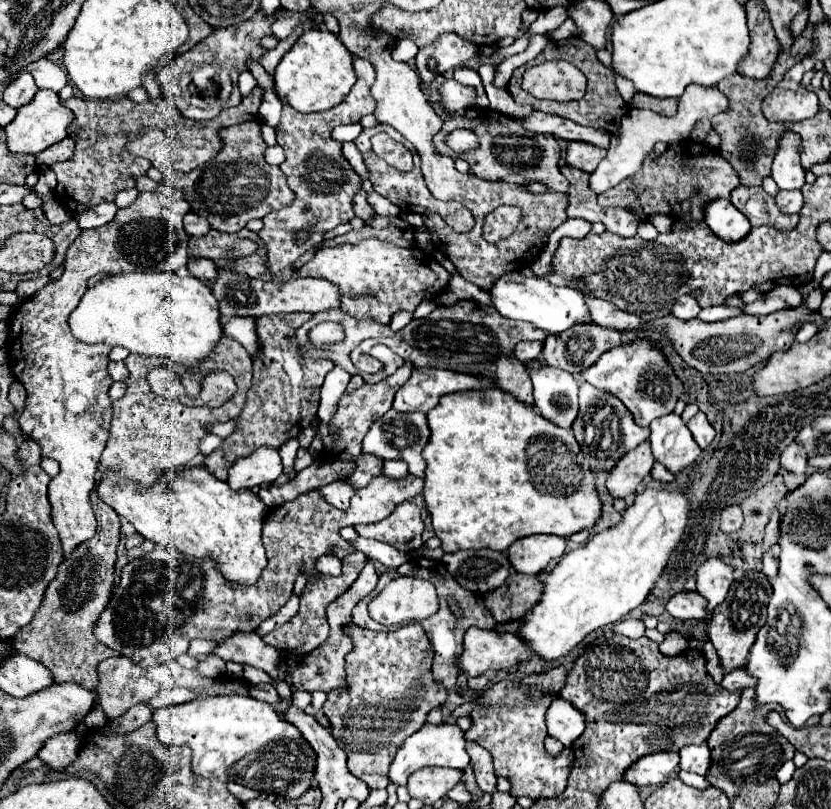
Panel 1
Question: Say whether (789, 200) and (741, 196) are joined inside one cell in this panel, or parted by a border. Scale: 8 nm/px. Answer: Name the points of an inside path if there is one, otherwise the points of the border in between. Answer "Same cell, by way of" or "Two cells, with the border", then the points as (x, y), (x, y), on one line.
Two cells, with the border (775, 198), (776, 204), (780, 207), (780, 210), (783, 213), (800, 214)

